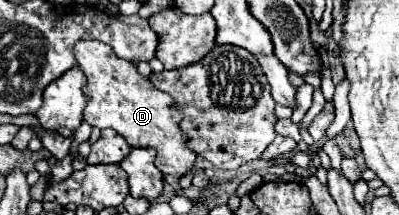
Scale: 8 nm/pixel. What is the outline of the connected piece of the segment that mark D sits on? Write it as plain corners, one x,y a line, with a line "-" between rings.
78,41
74,45
74,53
78,67
88,79
88,85
84,87
84,95
88,97
84,119
98,129
112,127
132,147
154,147
158,151
156,167
164,175
188,175
194,167
196,155
188,147
184,131
178,127
182,113
172,107
174,99
154,89
152,83
136,71
134,63
126,63
126,59
116,57
114,51
100,41

